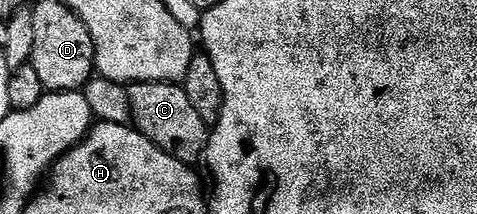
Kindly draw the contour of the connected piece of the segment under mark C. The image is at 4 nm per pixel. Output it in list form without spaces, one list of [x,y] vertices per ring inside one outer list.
[[[138,81],[128,86],[131,95],[132,126],[140,131],[151,143],[167,151],[185,165],[196,166],[205,156],[209,142],[210,126],[195,111],[191,99],[187,99],[180,84],[167,81]]]

